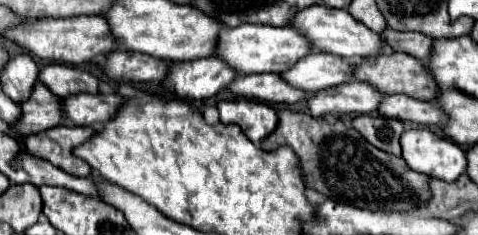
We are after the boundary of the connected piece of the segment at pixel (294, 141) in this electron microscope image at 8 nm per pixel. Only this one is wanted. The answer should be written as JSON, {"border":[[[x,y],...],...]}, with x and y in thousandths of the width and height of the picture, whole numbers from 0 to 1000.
{"border":[[[588,468],[579,553],[550,596],[546,630],[567,647],[584,621],[605,621],[626,664],[642,783],[713,868],[810,902],[864,902],[897,868],[897,749],[864,732],[843,672],[789,638],[697,485],[655,502],[634,477]]]}

